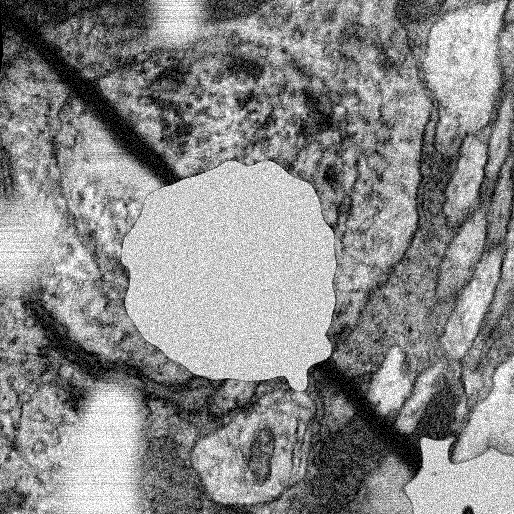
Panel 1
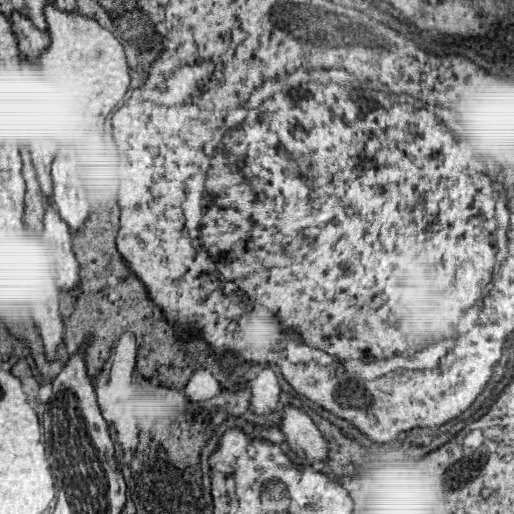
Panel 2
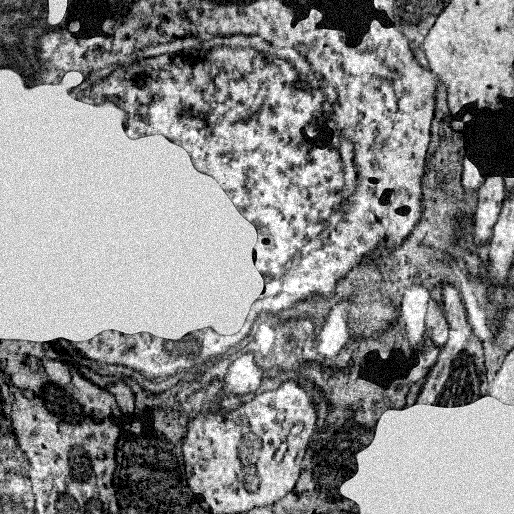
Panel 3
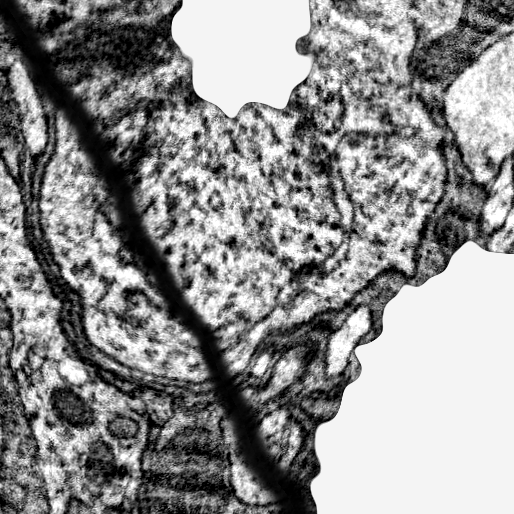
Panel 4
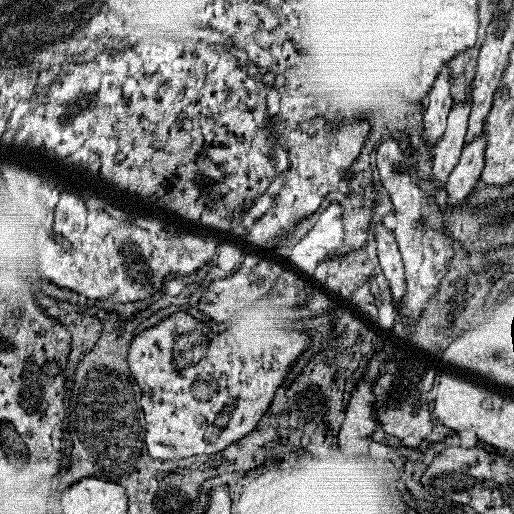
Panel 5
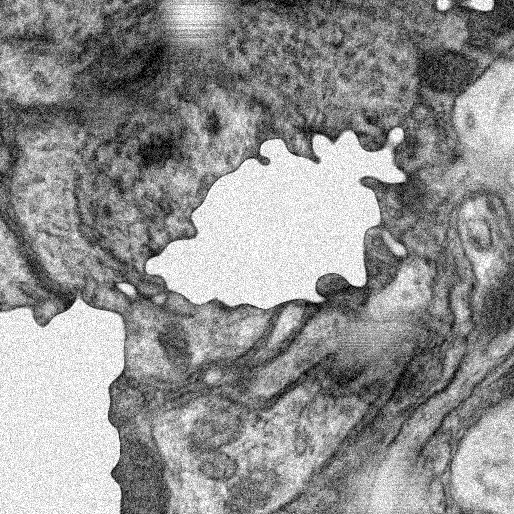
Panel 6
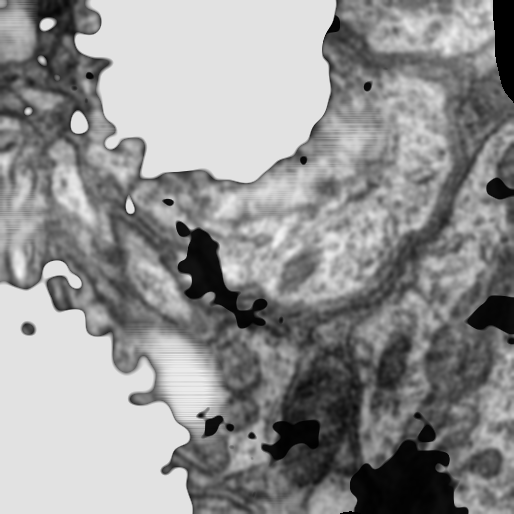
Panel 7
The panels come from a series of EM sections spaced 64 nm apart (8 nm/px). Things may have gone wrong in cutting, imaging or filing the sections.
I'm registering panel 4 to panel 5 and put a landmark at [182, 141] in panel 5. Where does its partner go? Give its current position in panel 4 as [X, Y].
[242, 197]

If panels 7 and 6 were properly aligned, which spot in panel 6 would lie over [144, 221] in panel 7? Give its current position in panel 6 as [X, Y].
[335, 279]

